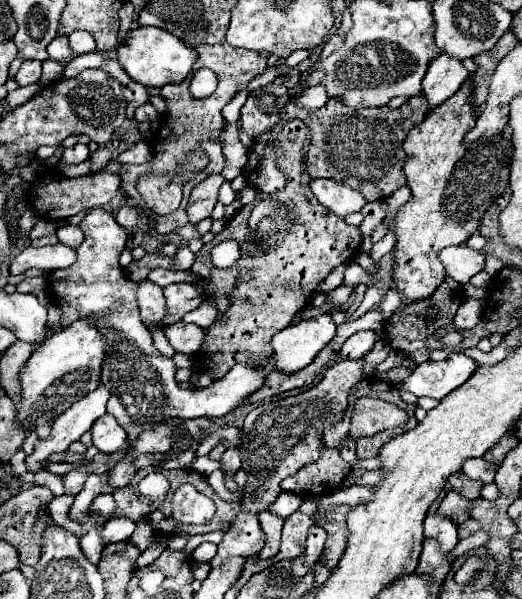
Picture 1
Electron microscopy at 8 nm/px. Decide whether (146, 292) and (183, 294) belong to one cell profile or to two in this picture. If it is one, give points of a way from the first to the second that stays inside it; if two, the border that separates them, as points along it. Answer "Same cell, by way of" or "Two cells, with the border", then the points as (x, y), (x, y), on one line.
Two cells, with the border (163, 288), (163, 293), (166, 301), (166, 319)

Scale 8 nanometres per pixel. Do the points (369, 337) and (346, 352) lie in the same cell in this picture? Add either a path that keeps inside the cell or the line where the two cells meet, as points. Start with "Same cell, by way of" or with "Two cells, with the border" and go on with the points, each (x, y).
Same cell, by way of (346, 350)

